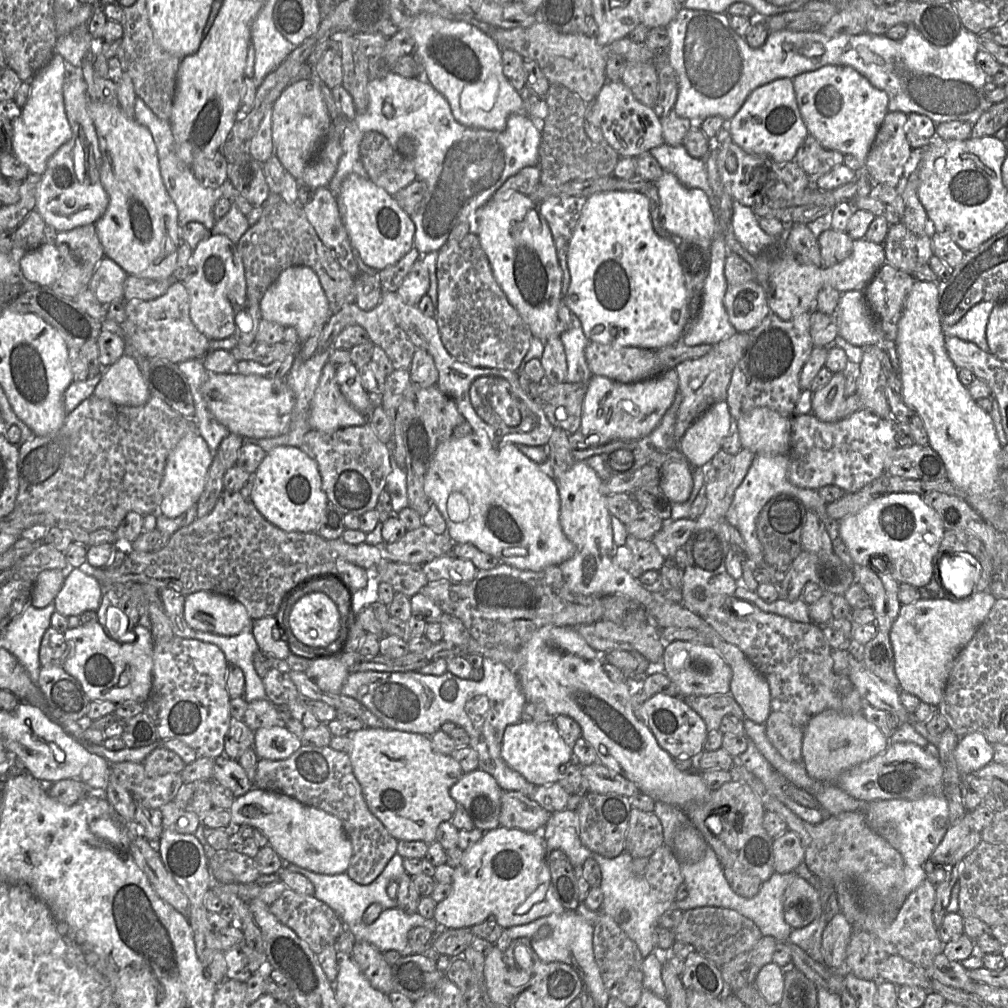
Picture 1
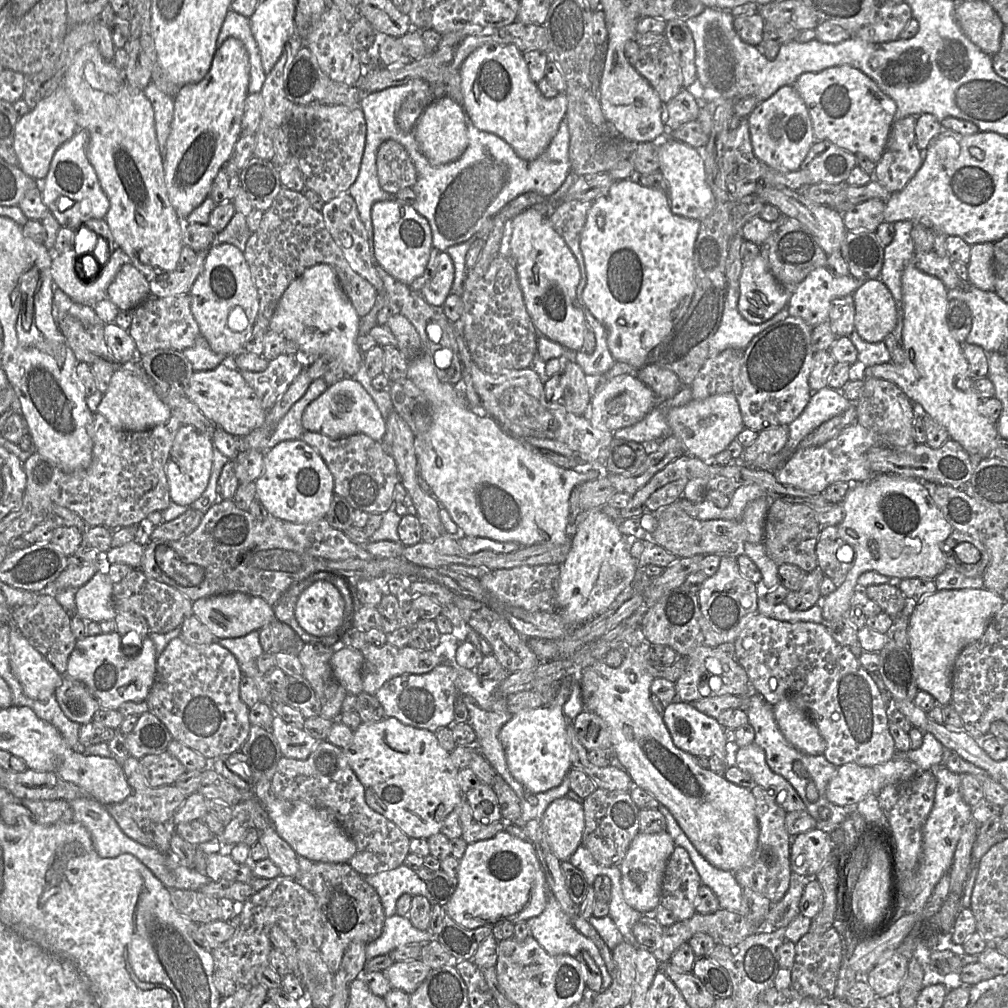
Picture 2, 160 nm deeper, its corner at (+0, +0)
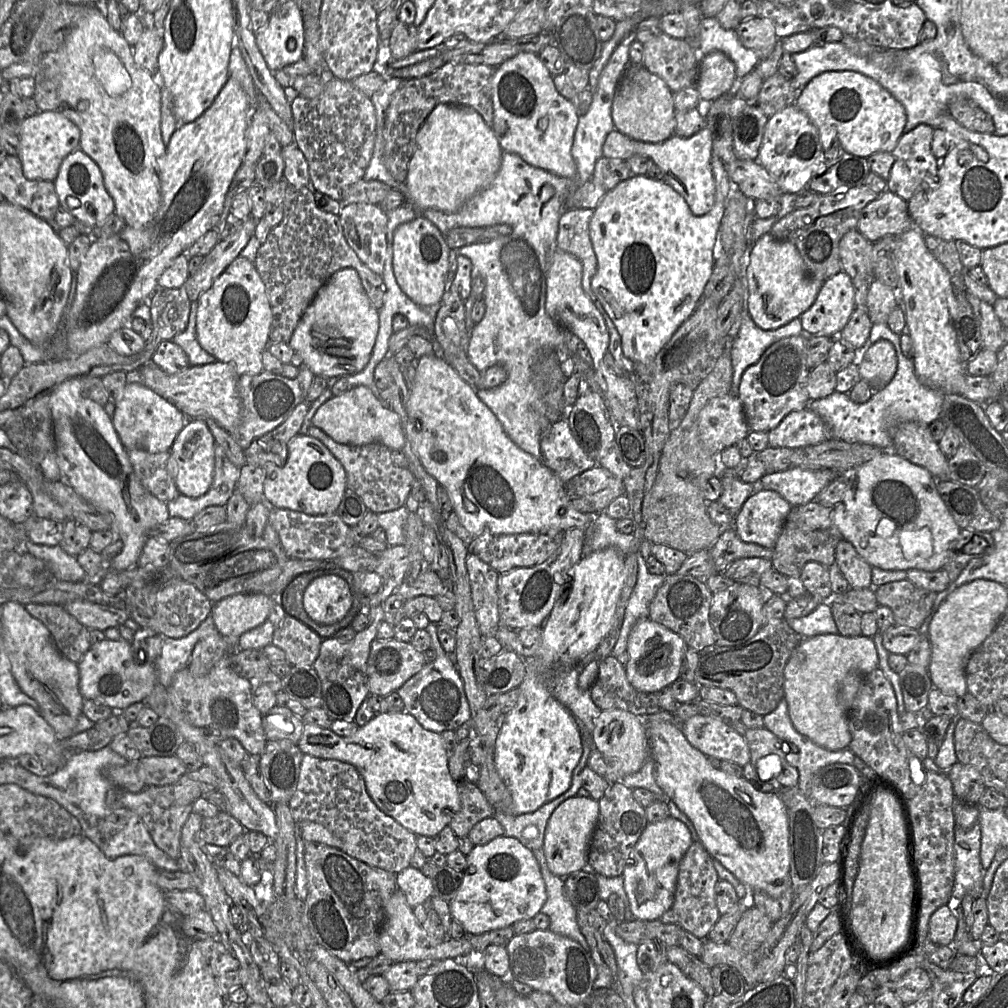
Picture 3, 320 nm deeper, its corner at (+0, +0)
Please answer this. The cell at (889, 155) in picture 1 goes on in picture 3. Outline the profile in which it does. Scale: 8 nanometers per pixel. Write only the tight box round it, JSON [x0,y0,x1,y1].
[886,124,940,201]

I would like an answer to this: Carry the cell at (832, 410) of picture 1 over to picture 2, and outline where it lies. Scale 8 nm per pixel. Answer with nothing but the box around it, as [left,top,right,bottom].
[854,262,999,465]

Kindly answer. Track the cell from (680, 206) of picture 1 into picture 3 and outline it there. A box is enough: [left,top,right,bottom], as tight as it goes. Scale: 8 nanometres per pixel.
[603,127,716,216]

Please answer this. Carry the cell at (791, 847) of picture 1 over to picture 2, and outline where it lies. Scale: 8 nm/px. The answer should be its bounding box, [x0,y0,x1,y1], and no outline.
[790,828,834,876]

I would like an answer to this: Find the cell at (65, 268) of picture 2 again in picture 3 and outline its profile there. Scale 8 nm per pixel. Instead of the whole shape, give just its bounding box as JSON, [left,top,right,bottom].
[65,77,249,356]

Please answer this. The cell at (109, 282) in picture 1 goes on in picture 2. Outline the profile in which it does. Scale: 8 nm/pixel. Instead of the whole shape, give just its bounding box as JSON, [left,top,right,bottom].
[107,263,150,311]

